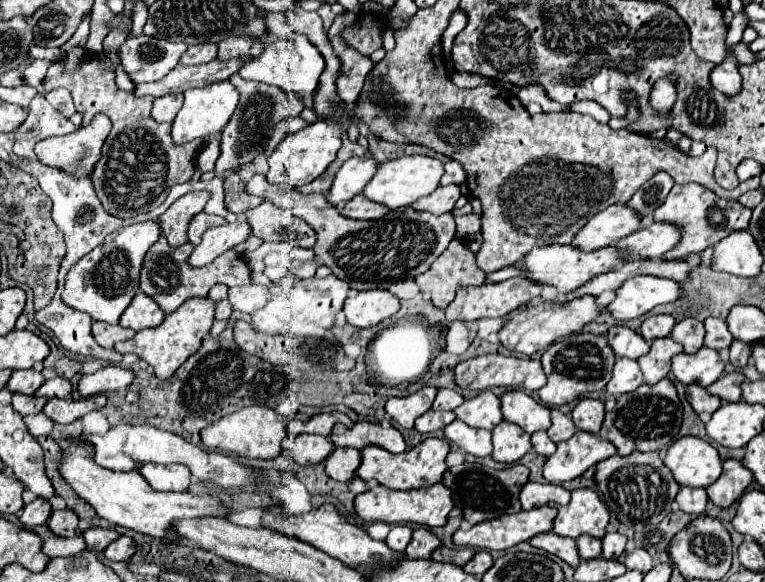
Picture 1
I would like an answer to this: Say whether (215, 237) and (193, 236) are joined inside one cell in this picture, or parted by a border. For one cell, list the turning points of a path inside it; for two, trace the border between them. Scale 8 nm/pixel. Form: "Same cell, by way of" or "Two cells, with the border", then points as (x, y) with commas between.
Two cells, with the border (193, 247), (200, 245), (200, 242), (202, 241), (202, 234), (204, 234), (204, 232), (207, 232), (210, 228), (225, 224), (227, 221)

